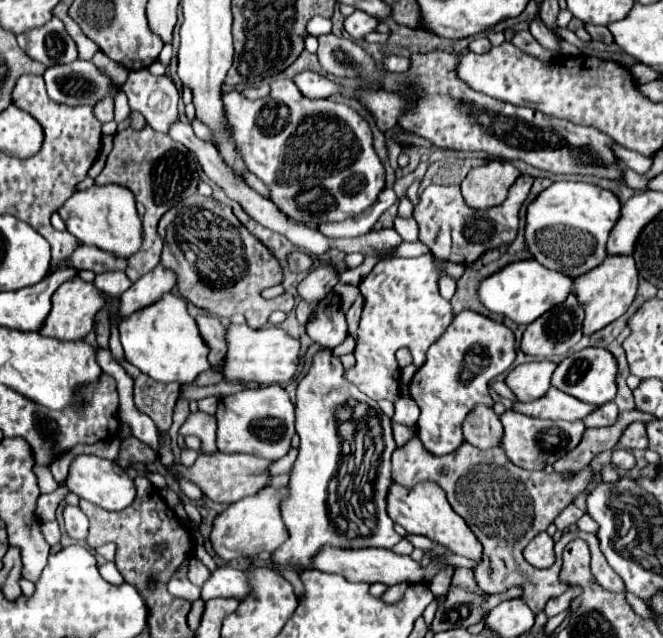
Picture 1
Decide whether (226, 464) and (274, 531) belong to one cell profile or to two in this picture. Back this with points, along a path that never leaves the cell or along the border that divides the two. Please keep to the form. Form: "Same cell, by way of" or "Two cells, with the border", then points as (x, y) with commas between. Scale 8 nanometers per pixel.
Two cells, with the border (224, 507), (237, 503), (244, 498), (250, 498), (270, 484)

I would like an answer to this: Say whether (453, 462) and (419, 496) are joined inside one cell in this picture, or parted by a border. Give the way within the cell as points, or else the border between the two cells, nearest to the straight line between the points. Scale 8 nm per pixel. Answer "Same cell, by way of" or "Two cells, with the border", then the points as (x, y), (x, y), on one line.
Two cells, with the border (395, 482), (408, 489), (413, 489), (418, 483), (423, 483), (424, 481), (434, 482), (443, 489), (443, 492), (446, 492), (452, 509), (459, 513)

